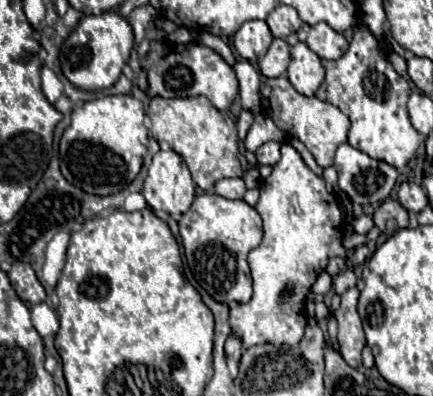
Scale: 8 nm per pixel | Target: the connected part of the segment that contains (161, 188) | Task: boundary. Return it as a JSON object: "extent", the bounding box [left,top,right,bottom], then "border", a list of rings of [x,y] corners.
{"extent":[142,149,196,215],"border":[[[160,149],[154,155],[144,179],[142,195],[154,211],[180,215],[190,209],[196,197],[196,185],[178,153]]]}

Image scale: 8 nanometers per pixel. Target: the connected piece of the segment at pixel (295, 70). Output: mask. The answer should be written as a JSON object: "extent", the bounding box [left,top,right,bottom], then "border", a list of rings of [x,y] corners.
{"extent":[288,43,324,97],"border":[[[296,43],[290,49],[290,57],[288,79],[292,87],[300,95],[312,97],[324,81],[324,67],[320,63],[320,57],[316,57],[316,53],[312,53],[306,43]]]}

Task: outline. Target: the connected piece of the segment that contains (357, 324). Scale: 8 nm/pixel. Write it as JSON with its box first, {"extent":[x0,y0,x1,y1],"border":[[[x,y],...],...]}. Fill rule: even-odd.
{"extent":[334,287,366,367],"border":[[[350,287],[348,291],[342,293],[342,303],[334,311],[334,317],[338,319],[338,345],[340,345],[340,355],[346,359],[348,365],[360,367],[362,365],[362,349],[366,345],[364,331],[362,331],[362,321],[356,311],[358,303],[358,287]]]}

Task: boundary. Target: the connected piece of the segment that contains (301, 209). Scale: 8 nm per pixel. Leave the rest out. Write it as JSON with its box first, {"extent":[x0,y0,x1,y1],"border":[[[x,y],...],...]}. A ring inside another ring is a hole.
{"extent":[230,143,351,347],"border":[[[282,143],[280,151],[282,151],[282,157],[272,167],[270,177],[264,179],[264,183],[260,185],[260,199],[256,203],[256,211],[260,213],[264,221],[264,239],[248,255],[248,265],[252,269],[252,279],[254,279],[254,295],[244,305],[230,305],[232,333],[236,333],[242,339],[244,347],[252,347],[264,341],[272,341],[276,345],[280,343],[298,345],[300,337],[304,335],[304,325],[306,325],[304,299],[306,299],[308,289],[314,285],[318,273],[326,269],[328,257],[340,255],[346,259],[351,253],[342,247],[344,223],[342,223],[336,197],[326,191],[324,181],[306,167],[306,163],[302,161],[302,157],[298,155],[294,147],[290,147],[288,143]]]}

